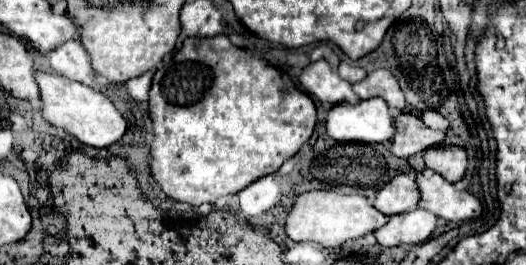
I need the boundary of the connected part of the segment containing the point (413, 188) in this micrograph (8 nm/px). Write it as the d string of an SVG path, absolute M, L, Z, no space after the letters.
M399 174L379 190L379 194L375 198L375 208L387 216L403 214L403 212L417 208L419 200L421 200L419 196L421 196L421 192L419 192L415 176Z

